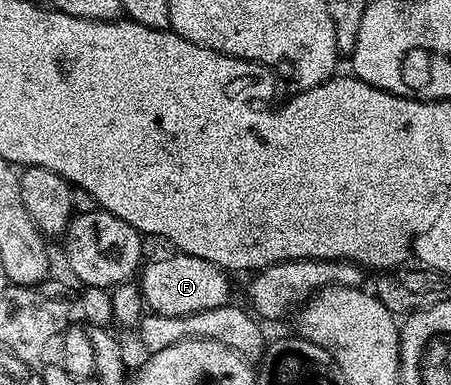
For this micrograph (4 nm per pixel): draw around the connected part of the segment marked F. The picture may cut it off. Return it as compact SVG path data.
M180 251L172 255L174 257L161 257L149 266L146 264L140 270L141 298L150 314L186 317L195 311L211 311L211 307L230 304L230 274L226 270L220 269L215 263L207 263L207 259L192 257Z

